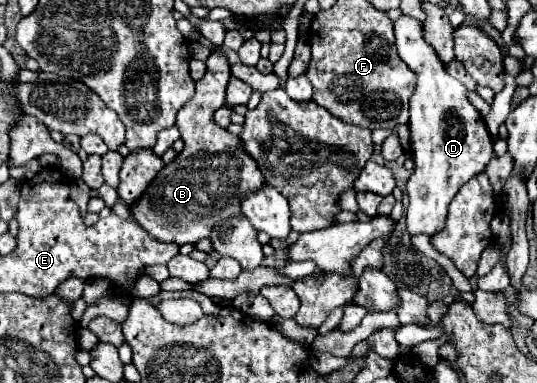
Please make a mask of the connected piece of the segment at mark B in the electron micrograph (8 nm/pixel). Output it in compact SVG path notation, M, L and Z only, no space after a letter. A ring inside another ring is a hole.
M212 51L206 59L206 67L206 75L196 81L194 97L178 111L176 125L186 143L184 151L158 173L142 201L130 209L136 223L164 243L184 245L208 237L210 229L214 229L222 217L240 213L240 199L246 189L258 189L258 185L264 185L258 165L254 165L252 157L242 153L238 137L212 121L214 111L226 101L226 85L230 79L230 63L226 55L222 51ZM214 161L228 161L228 165L214 167Z

